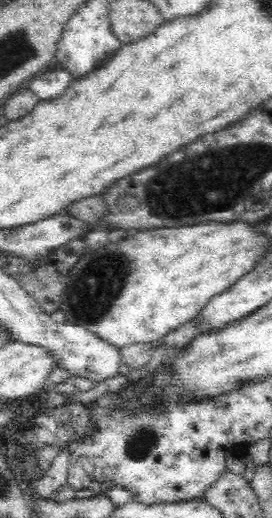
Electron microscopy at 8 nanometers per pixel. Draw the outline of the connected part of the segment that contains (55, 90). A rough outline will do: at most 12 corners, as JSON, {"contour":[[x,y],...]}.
{"contour":[[45,69],[26,86],[39,100],[64,93],[70,71]]}

